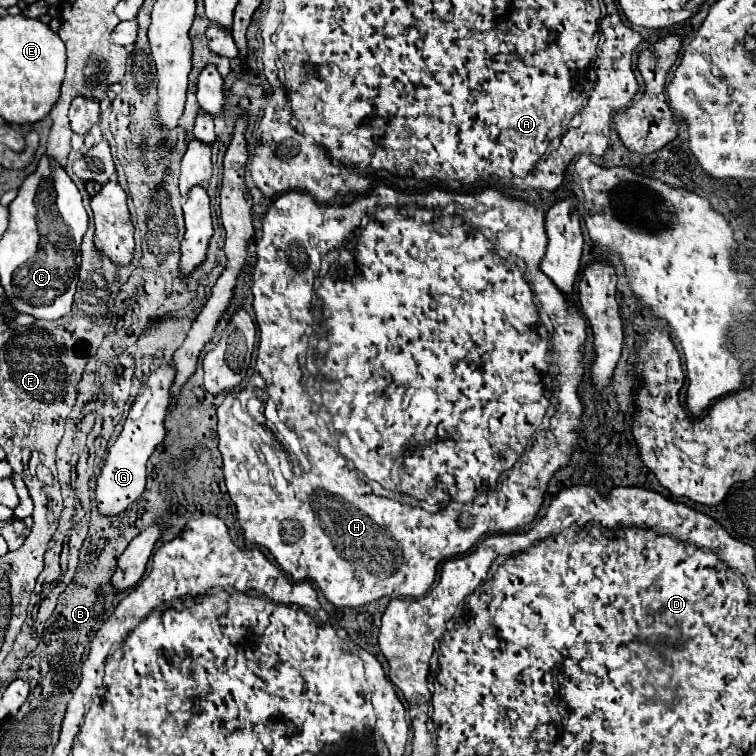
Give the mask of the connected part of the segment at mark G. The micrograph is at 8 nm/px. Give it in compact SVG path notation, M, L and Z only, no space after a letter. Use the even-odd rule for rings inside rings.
M174 363L158 367L144 387L140 389L138 397L134 399L130 413L126 417L124 429L114 441L114 445L108 451L108 457L104 461L102 473L96 481L96 499L98 499L98 509L102 515L118 515L124 511L132 501L136 501L144 487L146 487L146 463L154 449L164 441L166 437L166 427L164 419L168 413L170 405L170 389L172 389L172 379L176 377L176 367Z

